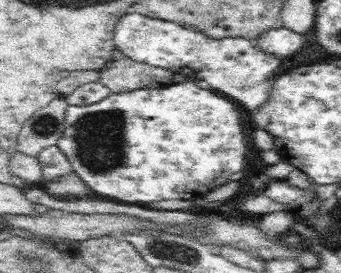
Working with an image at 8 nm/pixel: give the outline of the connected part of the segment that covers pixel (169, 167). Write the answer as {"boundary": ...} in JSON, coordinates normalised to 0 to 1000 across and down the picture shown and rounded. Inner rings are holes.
{"boundary":[[[572,293],[469,322],[326,337],[282,377],[202,385],[188,458],[188,487],[158,535],[205,597],[208,634],[246,667],[264,707],[358,747],[581,729],[616,692],[663,670],[680,634],[710,626],[727,568],[727,502],[692,377],[619,330],[581,322]]]}

